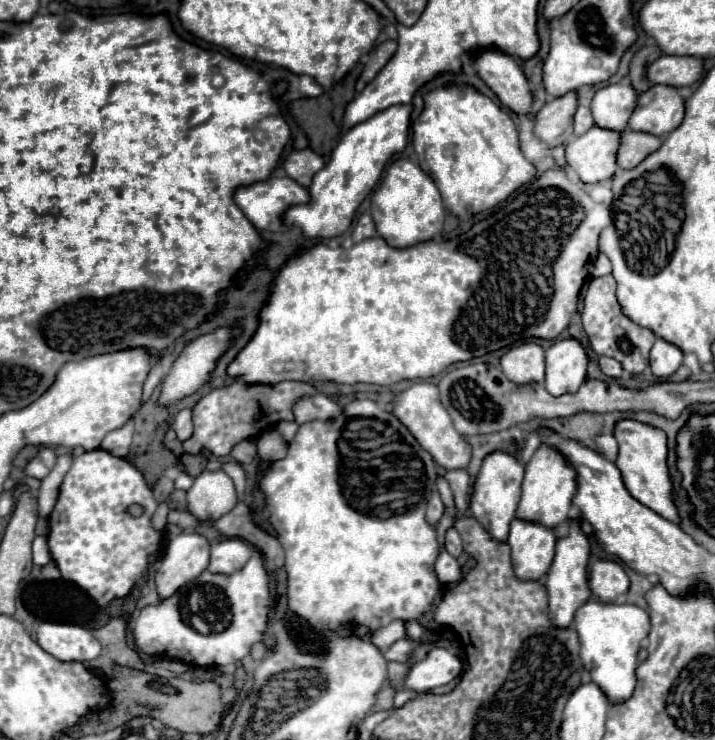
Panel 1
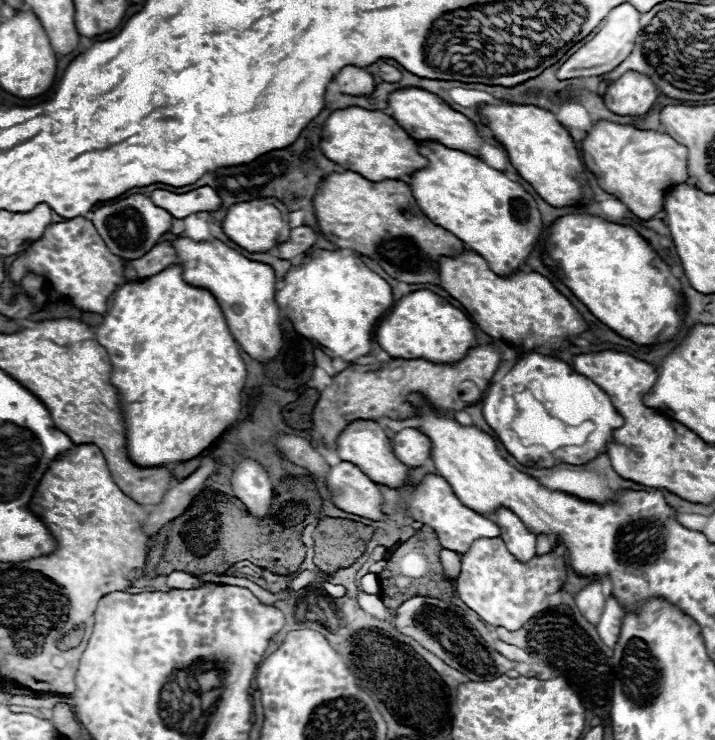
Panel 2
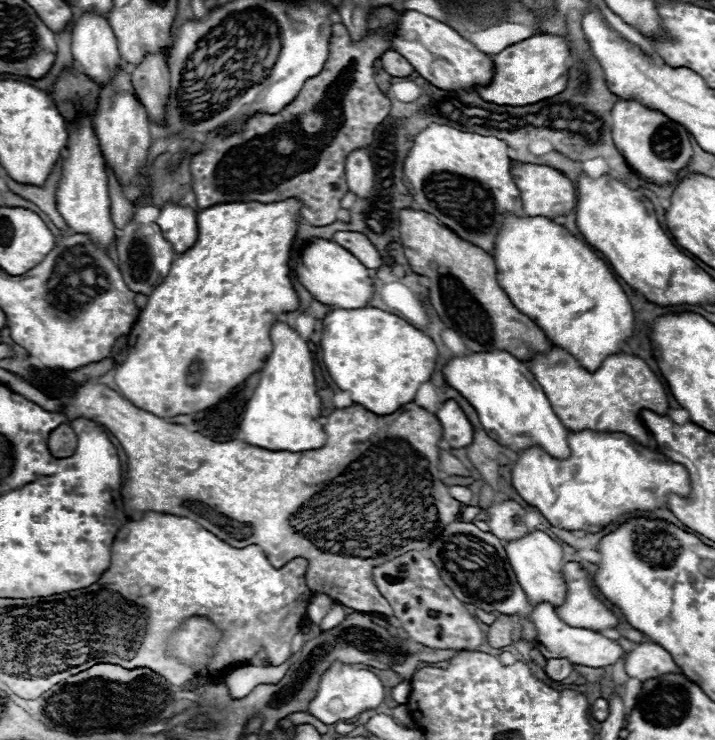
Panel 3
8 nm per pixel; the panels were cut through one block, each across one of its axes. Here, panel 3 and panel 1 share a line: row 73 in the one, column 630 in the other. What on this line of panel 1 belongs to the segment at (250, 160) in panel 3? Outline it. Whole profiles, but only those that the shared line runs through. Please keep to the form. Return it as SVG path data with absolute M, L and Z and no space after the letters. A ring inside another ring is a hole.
M612 274L592 278L588 282L588 290L584 296L584 306L582 306L582 324L584 324L584 330L588 334L590 348L598 356L612 356L622 364L622 368L626 372L640 374L648 366L648 352L650 352L656 336L648 328L634 324L632 320L628 320L622 314L614 290L616 290L616 282L614 282Z

